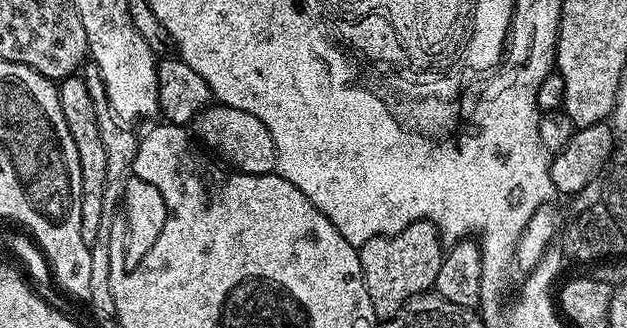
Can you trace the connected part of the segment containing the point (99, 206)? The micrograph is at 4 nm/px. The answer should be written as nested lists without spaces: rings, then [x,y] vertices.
[[[80,76],[63,78],[58,86],[60,108],[64,112],[64,120],[68,120],[68,132],[72,132],[72,140],[76,140],[76,152],[80,156],[80,236],[84,236],[84,244],[89,246],[96,244],[100,216],[104,213],[104,188],[108,180],[108,154],[104,152],[104,140],[100,140],[98,117],[90,92]]]

